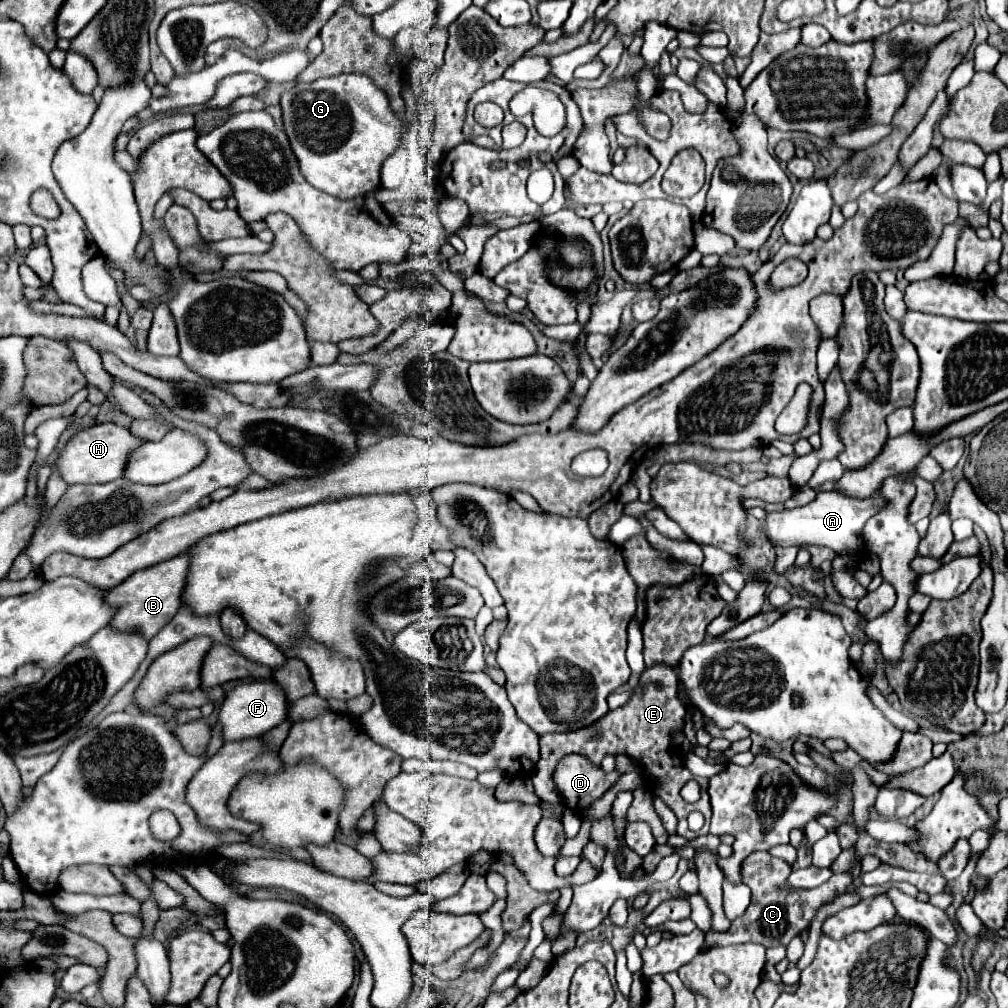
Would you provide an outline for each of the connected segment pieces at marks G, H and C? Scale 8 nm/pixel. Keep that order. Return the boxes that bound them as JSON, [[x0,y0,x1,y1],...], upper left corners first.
[[282,73,402,199],[54,423,142,485],[706,851,852,949]]

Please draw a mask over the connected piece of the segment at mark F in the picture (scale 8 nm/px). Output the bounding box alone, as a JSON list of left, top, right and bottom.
[220,681,288,741]

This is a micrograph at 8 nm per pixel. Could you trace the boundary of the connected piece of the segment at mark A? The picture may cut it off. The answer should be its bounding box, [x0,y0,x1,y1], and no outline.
[766,491,886,601]

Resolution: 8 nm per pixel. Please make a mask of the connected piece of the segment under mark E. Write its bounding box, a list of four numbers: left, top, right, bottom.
[532,665,710,839]

